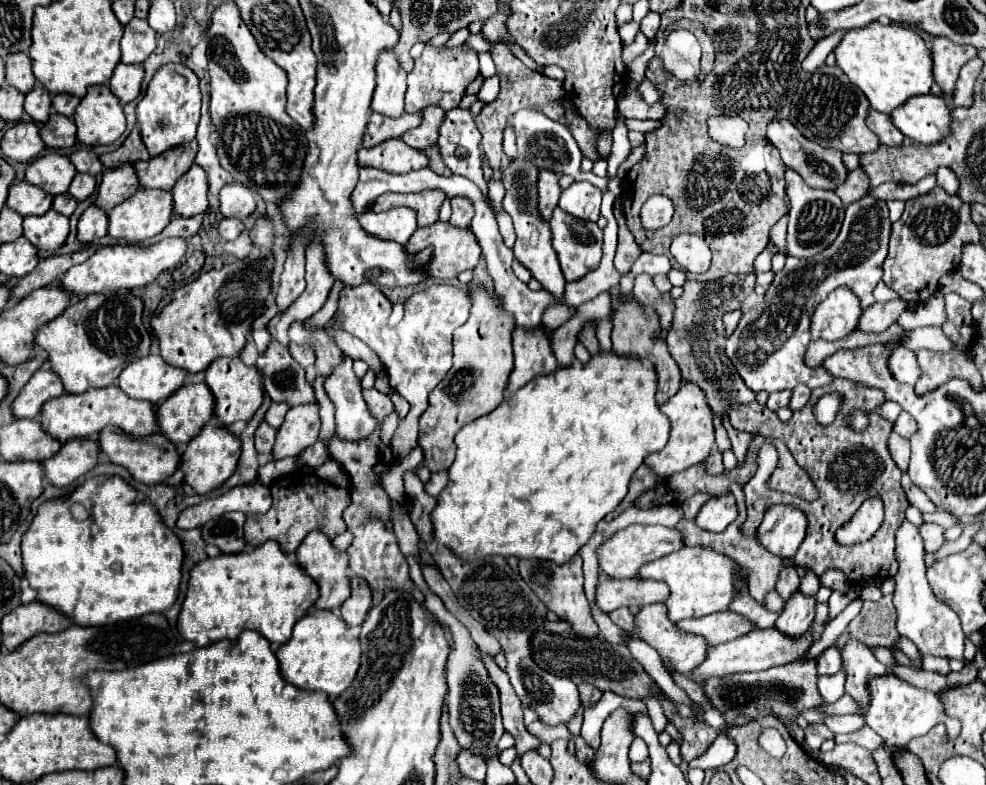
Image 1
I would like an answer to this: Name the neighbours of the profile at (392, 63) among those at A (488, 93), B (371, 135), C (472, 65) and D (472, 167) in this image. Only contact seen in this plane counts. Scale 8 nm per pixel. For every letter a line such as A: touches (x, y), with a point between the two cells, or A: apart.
A: apart
B: touches (386, 116)
C: touches (405, 92)
D: apart

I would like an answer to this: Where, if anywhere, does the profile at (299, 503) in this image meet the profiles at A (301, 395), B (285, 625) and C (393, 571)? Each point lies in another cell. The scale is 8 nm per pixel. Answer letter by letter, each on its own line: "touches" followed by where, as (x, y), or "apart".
A: apart
B: touches (274, 541)
C: touches (346, 508)

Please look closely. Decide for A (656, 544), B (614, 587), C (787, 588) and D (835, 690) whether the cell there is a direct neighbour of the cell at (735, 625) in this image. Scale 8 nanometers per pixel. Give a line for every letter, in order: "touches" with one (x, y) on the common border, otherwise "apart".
A: apart
B: apart
C: apart
D: apart

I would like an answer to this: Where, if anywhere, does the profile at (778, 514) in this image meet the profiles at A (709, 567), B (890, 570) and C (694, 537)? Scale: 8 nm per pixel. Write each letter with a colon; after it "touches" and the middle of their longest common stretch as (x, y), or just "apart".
A: apart
B: touches (806, 530)
C: touches (767, 549)

